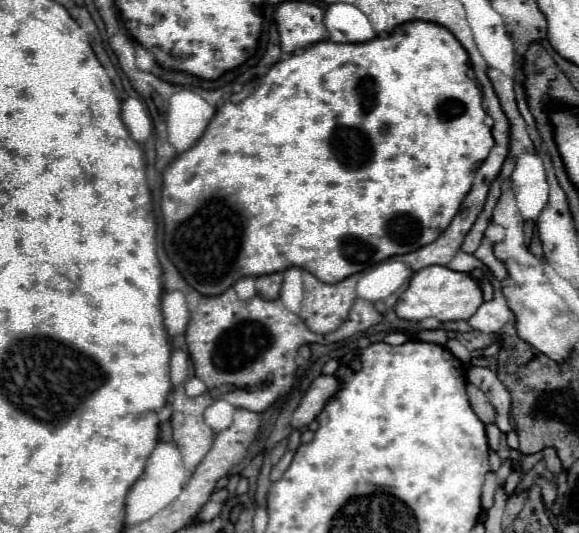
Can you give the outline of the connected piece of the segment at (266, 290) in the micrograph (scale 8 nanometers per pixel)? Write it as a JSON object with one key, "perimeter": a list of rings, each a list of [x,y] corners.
{"perimeter":[[[270,273],[256,277],[256,289],[264,299],[278,299],[282,287],[282,273]]]}

